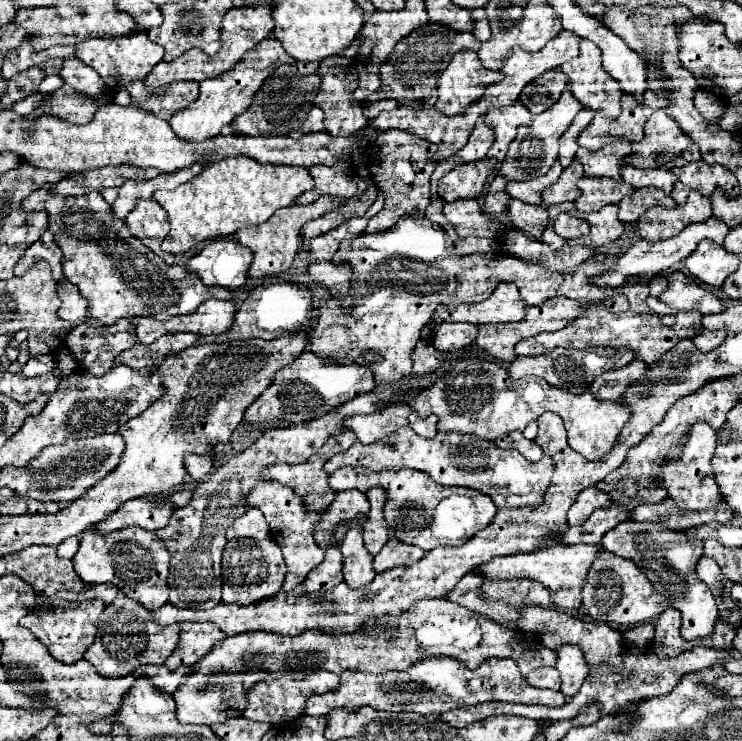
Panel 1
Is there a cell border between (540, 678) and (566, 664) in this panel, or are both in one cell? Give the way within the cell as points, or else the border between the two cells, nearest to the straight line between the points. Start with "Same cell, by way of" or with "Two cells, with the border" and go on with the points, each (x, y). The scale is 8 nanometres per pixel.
Two cells, with the border (554, 667), (559, 671), (559, 676), (561, 677), (560, 691)

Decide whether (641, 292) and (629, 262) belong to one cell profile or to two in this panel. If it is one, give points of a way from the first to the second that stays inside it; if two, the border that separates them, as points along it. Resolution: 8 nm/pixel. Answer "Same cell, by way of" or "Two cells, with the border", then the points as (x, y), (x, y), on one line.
Two cells, with the border (596, 284), (602, 287), (611, 287), (614, 291), (620, 291), (627, 279), (633, 276), (644, 276), (646, 281), (649, 282)

